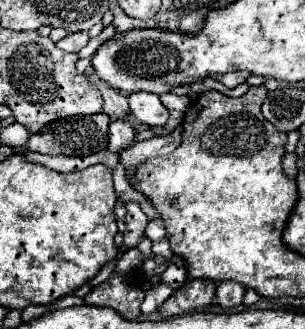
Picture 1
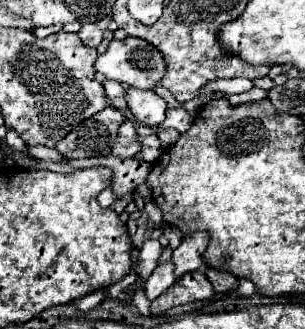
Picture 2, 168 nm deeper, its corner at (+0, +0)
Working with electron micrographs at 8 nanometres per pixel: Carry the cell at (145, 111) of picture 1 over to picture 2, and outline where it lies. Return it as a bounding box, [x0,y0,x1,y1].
[125,88,167,126]

